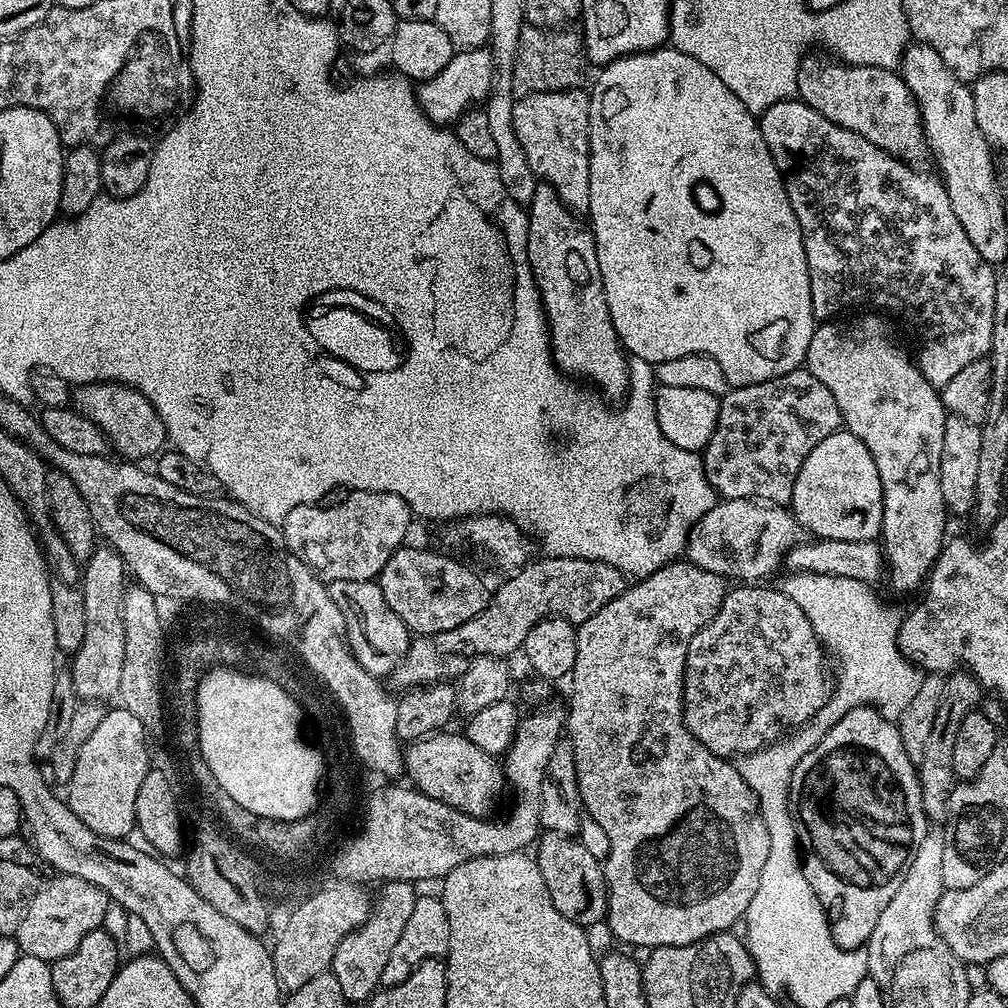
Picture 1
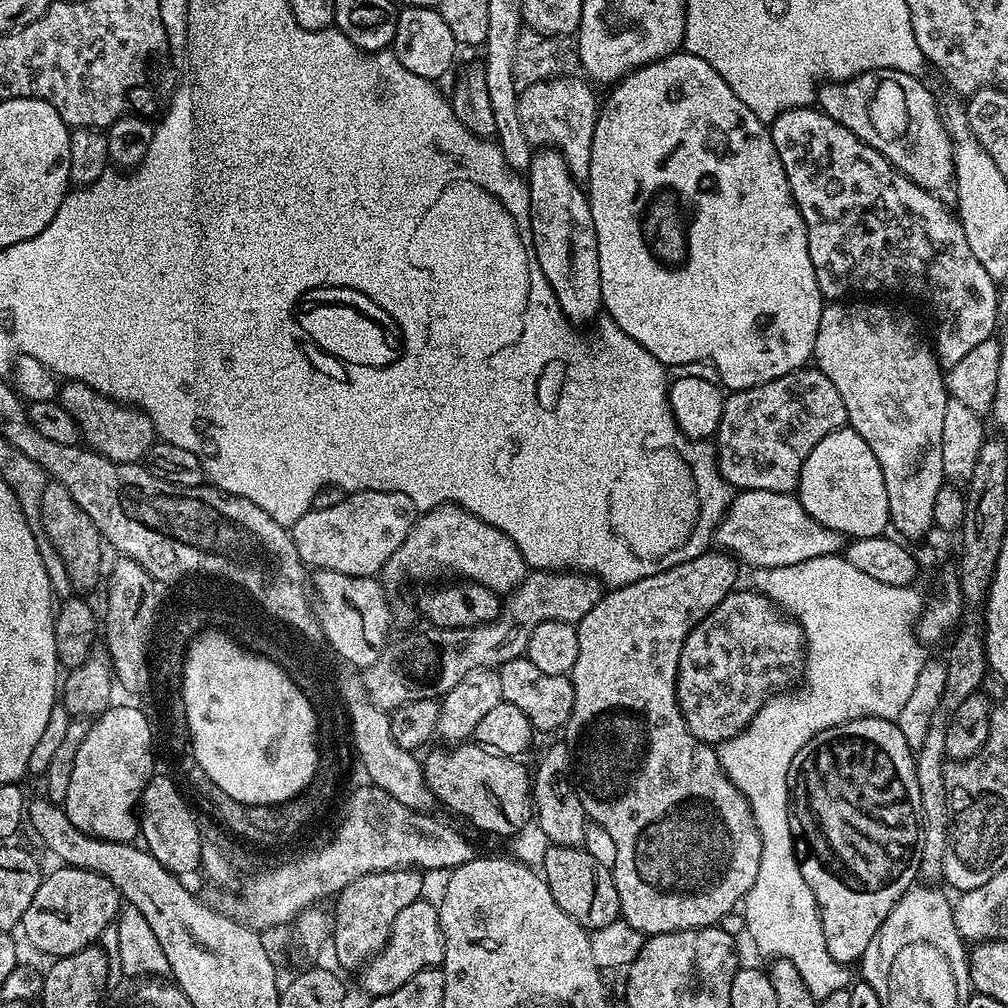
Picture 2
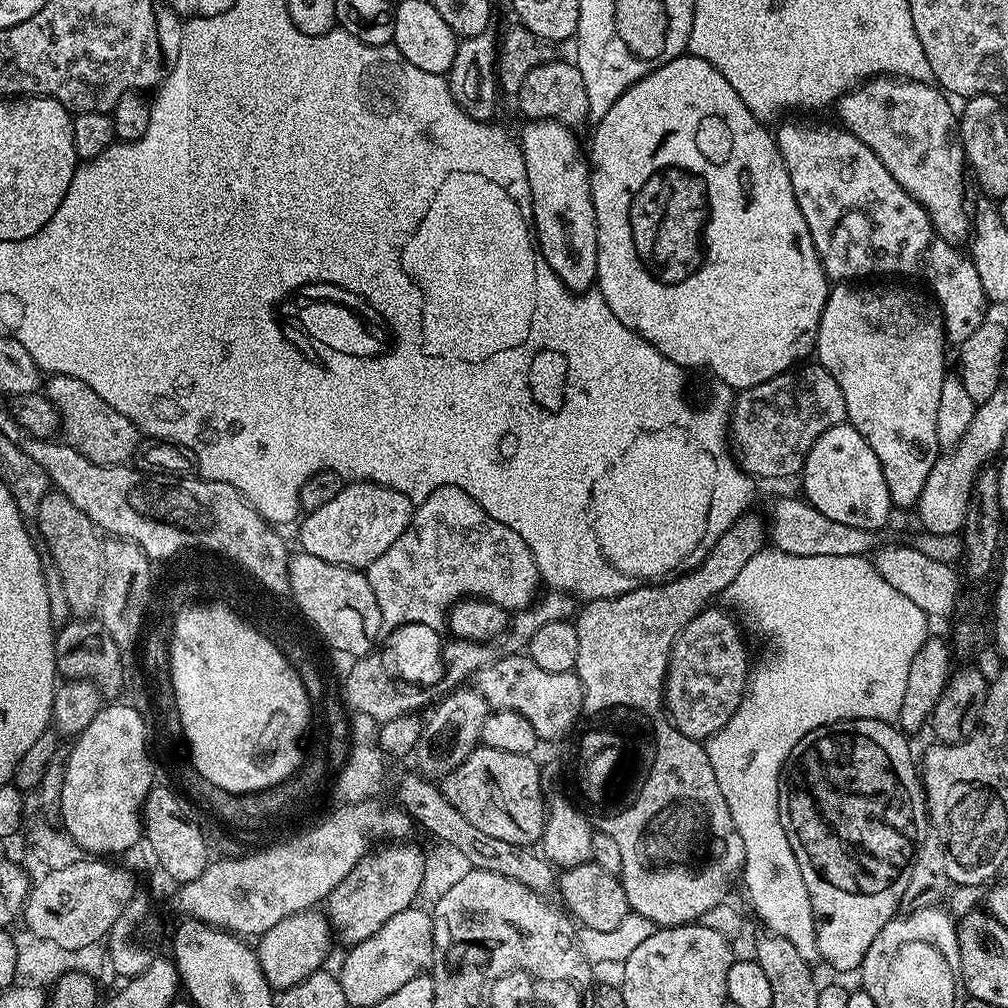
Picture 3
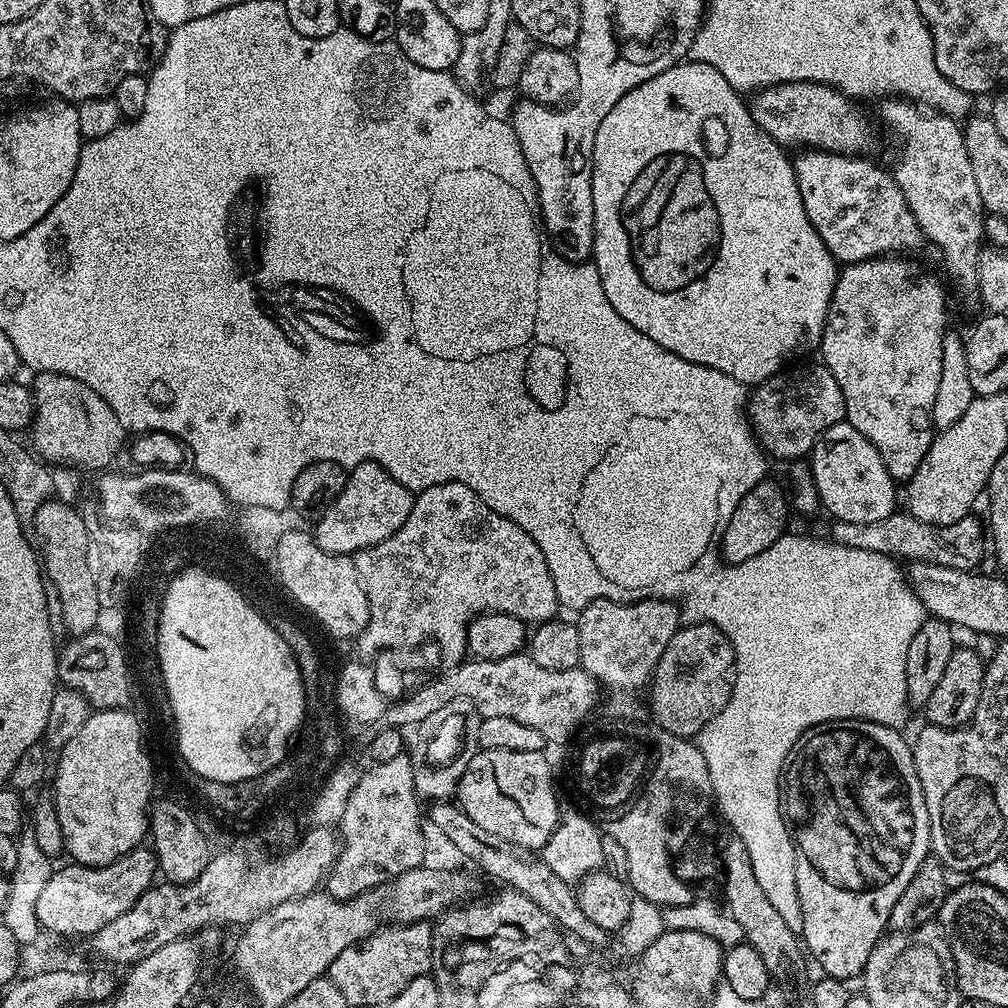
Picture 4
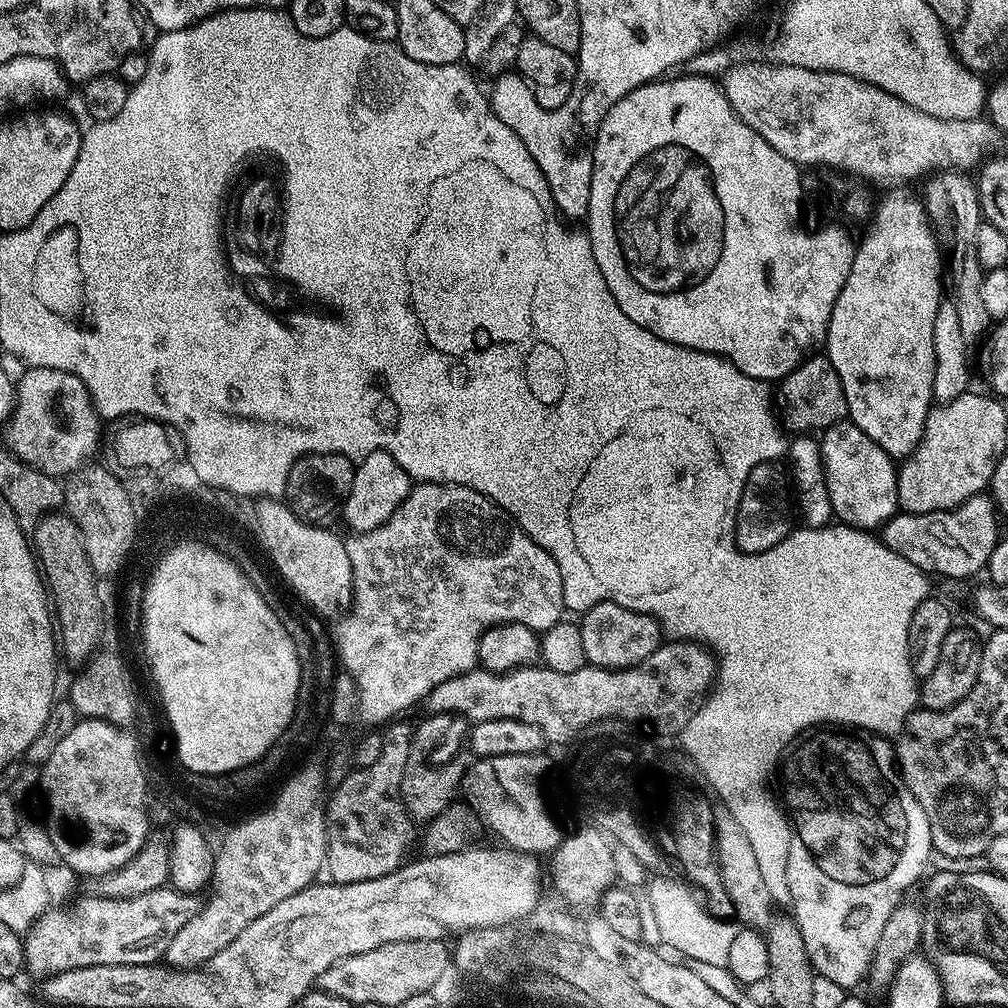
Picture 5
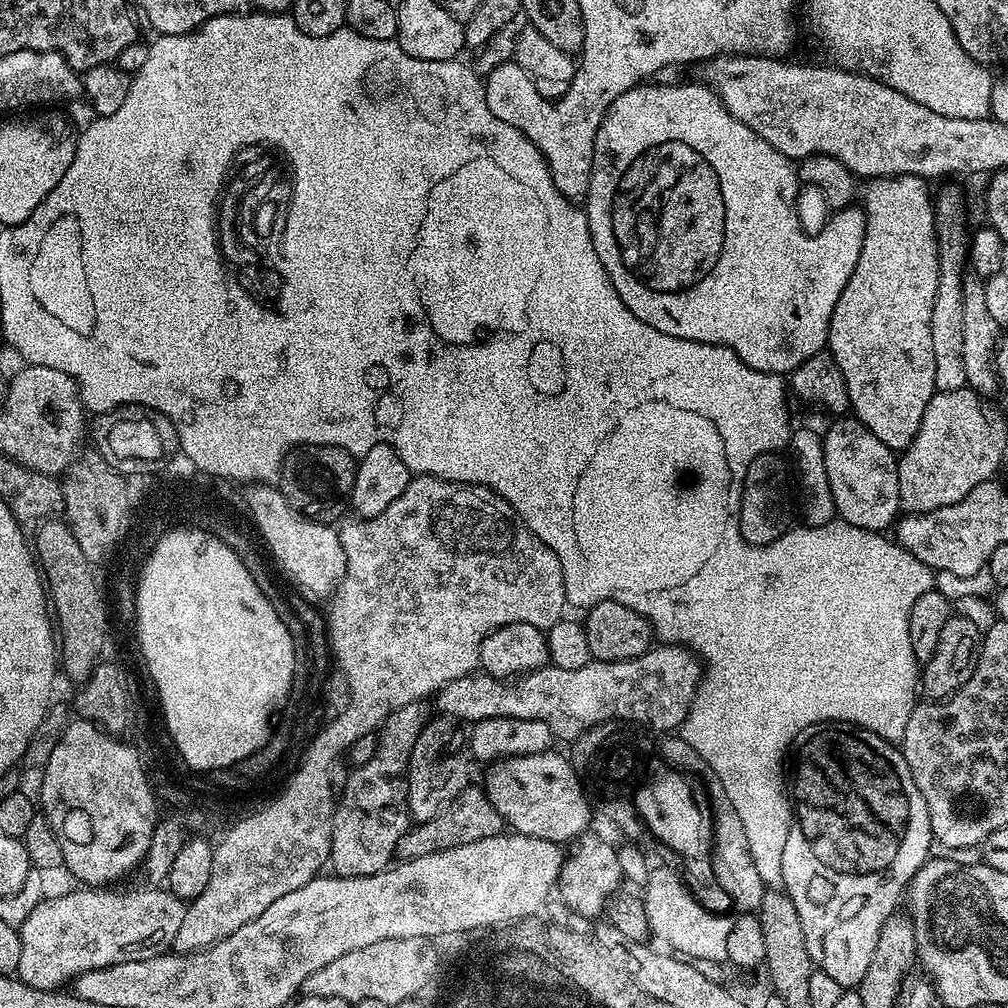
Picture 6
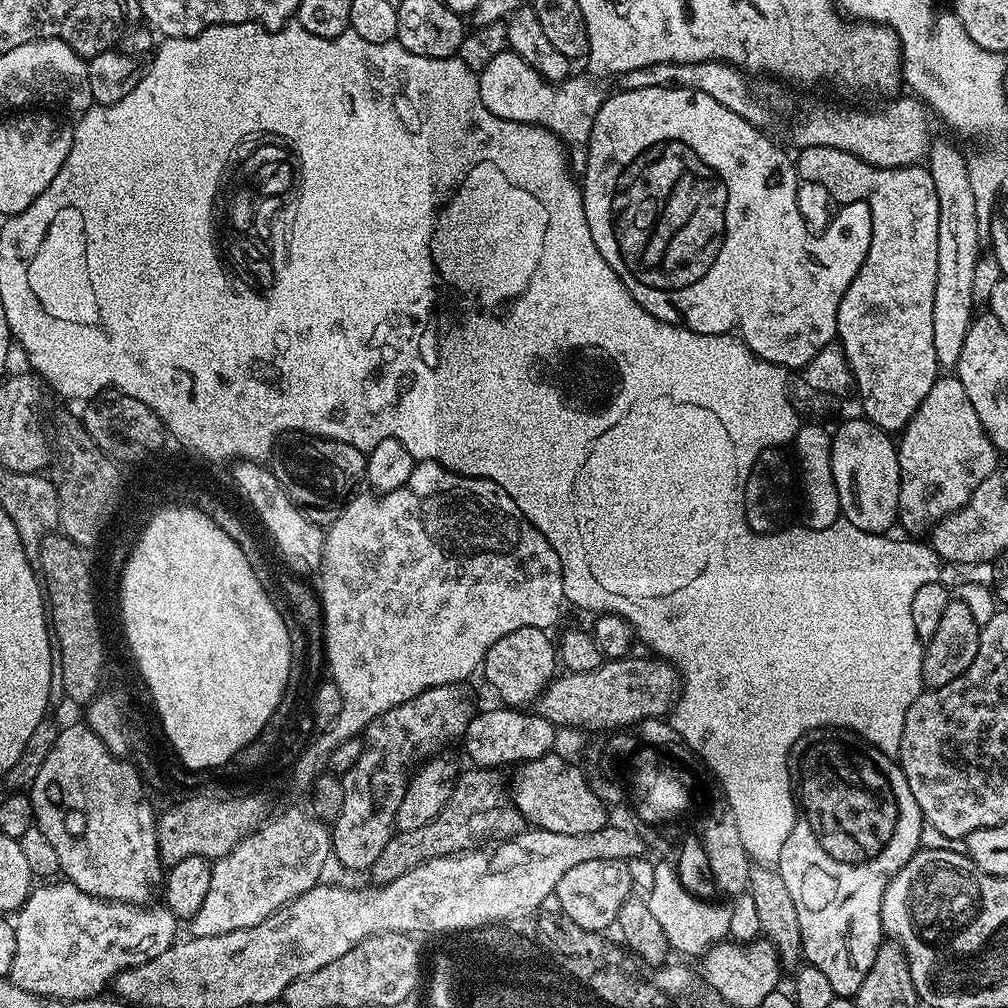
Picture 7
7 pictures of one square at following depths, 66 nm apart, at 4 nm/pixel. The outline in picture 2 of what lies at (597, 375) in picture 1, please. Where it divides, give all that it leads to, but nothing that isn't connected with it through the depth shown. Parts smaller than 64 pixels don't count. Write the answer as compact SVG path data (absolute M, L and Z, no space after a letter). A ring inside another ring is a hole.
M540 150L533 155L526 171L528 202L526 224L530 229L530 247L536 253L536 261L558 298L558 306L567 320L581 326L589 320L595 321L601 315L602 290L600 289L600 271L598 270L598 238L594 230L594 218L588 205L585 189L574 179L572 171L566 166L560 153L555 150Z

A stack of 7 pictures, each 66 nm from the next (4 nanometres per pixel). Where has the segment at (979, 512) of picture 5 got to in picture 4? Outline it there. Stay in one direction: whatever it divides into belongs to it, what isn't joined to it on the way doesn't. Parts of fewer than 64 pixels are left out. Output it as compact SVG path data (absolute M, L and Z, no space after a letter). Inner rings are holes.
M897 510L886 518L878 518L878 522L842 522L835 521L831 525L831 539L842 546L854 546L858 550L870 550L874 554L882 554L899 558L904 562L921 560L931 564L941 564L957 568L963 572L975 569L975 564L986 552L986 528L970 514L950 526L939 528L936 524L927 524L918 518L908 515L907 511Z

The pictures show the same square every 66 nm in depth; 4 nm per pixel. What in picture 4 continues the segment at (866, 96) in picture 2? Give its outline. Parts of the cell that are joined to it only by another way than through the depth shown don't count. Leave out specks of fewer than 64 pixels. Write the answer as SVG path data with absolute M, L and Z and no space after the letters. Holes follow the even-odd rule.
M903 98L885 100L888 101L880 108L880 120L888 127L893 142L900 147L900 153L896 156L896 168L894 167L898 190L902 190L920 231L924 234L925 241L929 245L932 243L940 251L940 256L944 259L944 268L948 271L953 286L960 291L961 298L968 304L979 305L978 266L981 251L986 244L984 234L986 213L974 179L974 166L970 166L970 158L966 154L964 129L953 117L935 112L933 108L925 108L919 103Z

